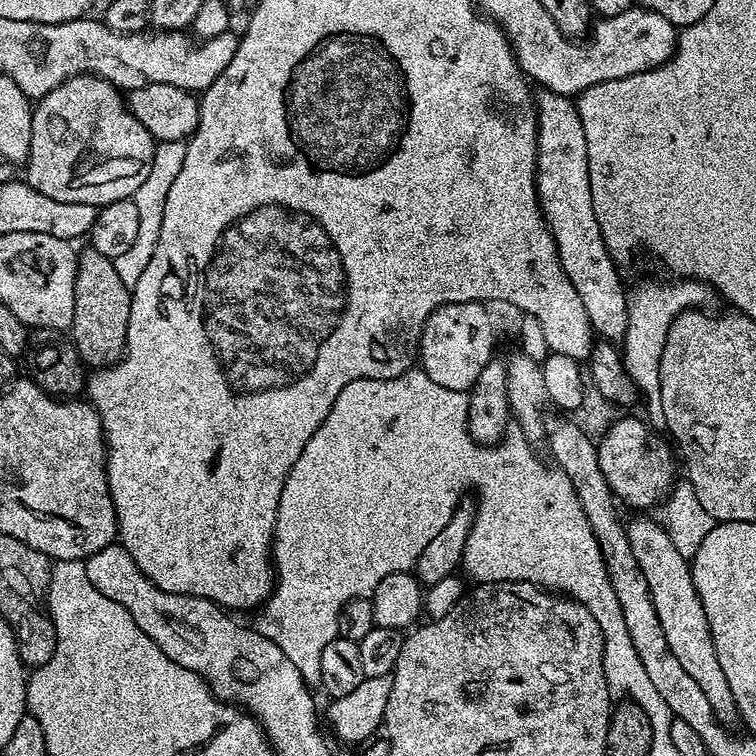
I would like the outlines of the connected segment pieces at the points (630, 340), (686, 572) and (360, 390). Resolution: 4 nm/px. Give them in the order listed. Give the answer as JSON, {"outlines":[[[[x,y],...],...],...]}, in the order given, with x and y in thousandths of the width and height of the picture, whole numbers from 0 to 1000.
{"outlines":[[[[909,368],[896,369],[894,376],[847,376],[841,382],[835,382],[831,394],[831,430],[828,431],[828,442],[823,451],[823,472],[825,475],[825,483],[828,489],[833,495],[836,504],[841,507],[841,517],[849,525],[849,534],[852,529],[852,540],[857,544],[856,554],[858,557],[868,556],[868,558],[877,557],[878,549],[876,548],[876,521],[873,520],[873,475],[876,474],[876,458],[881,458],[881,442],[886,437],[886,431],[892,426],[892,421],[897,421],[897,415],[909,413],[911,410],[937,410],[940,409],[940,402],[950,397],[950,388],[947,382],[939,380],[937,376],[927,376],[923,370],[911,370]]],[[[852,680],[843,683],[847,683],[843,688],[832,687],[828,693],[833,728],[839,728],[839,738],[844,738],[844,749],[849,749],[854,775],[860,775],[860,791],[865,791],[865,807],[870,812],[870,823],[876,823],[881,849],[888,862],[897,869],[897,877],[907,885],[907,892],[913,892],[913,897],[923,902],[929,918],[934,918],[939,929],[939,939],[944,939],[954,958],[972,959],[979,952],[979,942],[974,937],[971,918],[966,918],[960,892],[950,877],[950,860],[944,860],[939,823],[934,817],[934,807],[929,807],[923,780],[915,769],[911,742],[905,741],[902,733],[897,733],[897,728],[892,728],[892,717],[877,692],[866,693],[865,689],[856,688],[852,684],[856,681]]],[[[558,489],[533,492],[526,500],[484,500],[463,505],[442,526],[442,537],[437,537],[437,548],[431,548],[431,558],[415,569],[415,579],[405,585],[405,595],[394,601],[394,611],[384,622],[378,638],[373,643],[373,659],[368,664],[365,694],[360,702],[360,745],[362,747],[362,771],[360,786],[349,795],[344,815],[341,835],[352,844],[357,844],[394,881],[399,897],[409,902],[423,898],[426,886],[426,860],[437,848],[446,843],[447,812],[458,796],[475,788],[487,791],[511,765],[511,759],[545,757],[550,750],[550,741],[563,728],[579,705],[595,690],[602,675],[615,660],[619,647],[619,598],[624,598],[624,578],[619,574],[620,520],[606,516],[590,516],[590,511],[579,511],[574,500],[569,500]]]]}

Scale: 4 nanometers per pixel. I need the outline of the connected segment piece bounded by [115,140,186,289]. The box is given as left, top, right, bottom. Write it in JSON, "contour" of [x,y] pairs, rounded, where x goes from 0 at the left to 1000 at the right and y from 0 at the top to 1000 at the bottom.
{"contour":[[[220,185],[208,189],[204,204],[204,220],[198,220],[198,230],[193,241],[183,246],[183,251],[172,261],[177,272],[183,272],[183,310],[167,336],[156,336],[153,356],[156,368],[167,373],[175,382],[188,368],[193,352],[198,352],[198,341],[204,341],[204,325],[209,320],[209,310],[214,310],[214,283],[220,272],[220,257],[225,257],[225,246],[230,246],[230,235],[235,235],[235,225],[241,225],[241,209],[246,209],[246,189],[241,185]]]}

